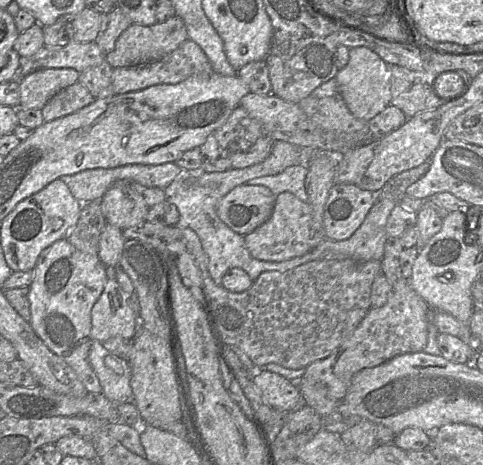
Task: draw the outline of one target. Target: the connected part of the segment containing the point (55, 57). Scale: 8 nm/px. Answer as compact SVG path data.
M70 41L63 47L44 45L35 54L21 57L19 72L28 74L44 68L73 68L79 73L106 60L106 53L95 41Z

